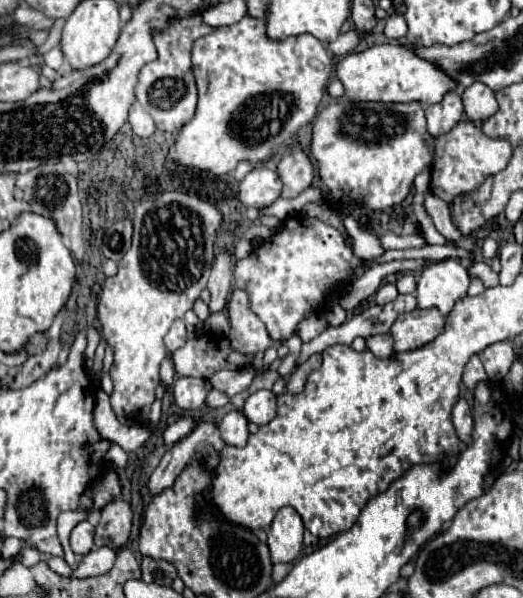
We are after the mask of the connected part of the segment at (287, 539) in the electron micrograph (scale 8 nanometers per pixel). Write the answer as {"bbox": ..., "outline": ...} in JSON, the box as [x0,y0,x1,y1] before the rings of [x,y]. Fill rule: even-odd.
{"bbox":[268,507,304,563],"outline":[[[282,507],[268,529],[268,547],[272,563],[296,561],[302,551],[302,533],[304,525],[300,515],[292,507]]]}

